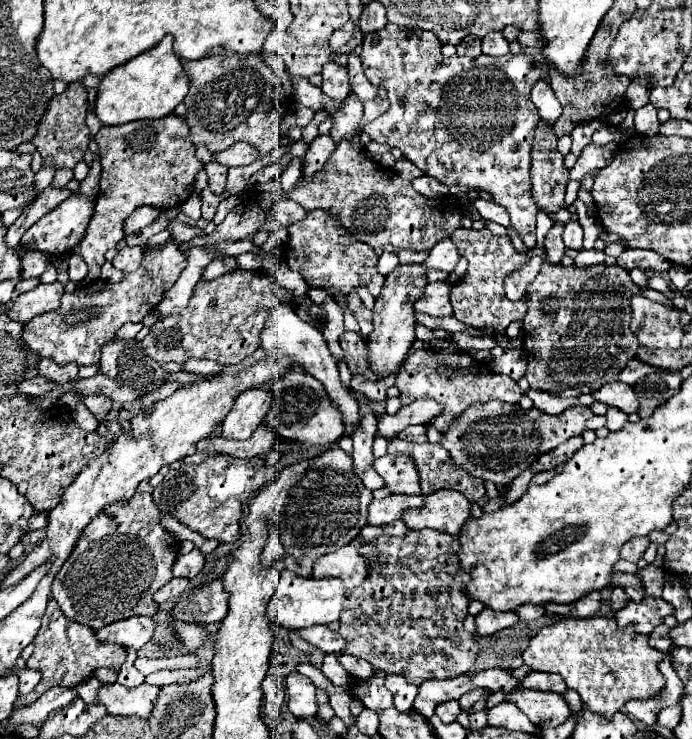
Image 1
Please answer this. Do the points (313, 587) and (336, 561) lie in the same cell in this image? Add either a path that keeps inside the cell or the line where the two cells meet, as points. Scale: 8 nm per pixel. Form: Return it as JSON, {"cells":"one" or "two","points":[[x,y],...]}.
{"cells":"two","points":[[312,577],[339,577],[343,581],[344,587],[347,590]]}

